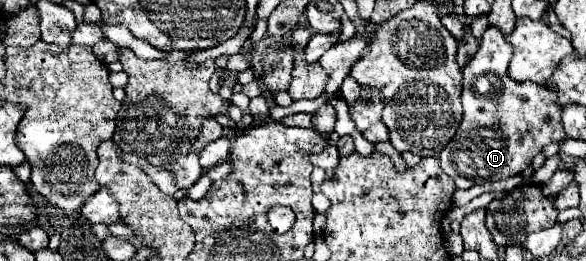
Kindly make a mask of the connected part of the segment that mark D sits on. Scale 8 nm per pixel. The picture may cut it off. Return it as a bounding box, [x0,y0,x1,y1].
[440,27,566,189]

